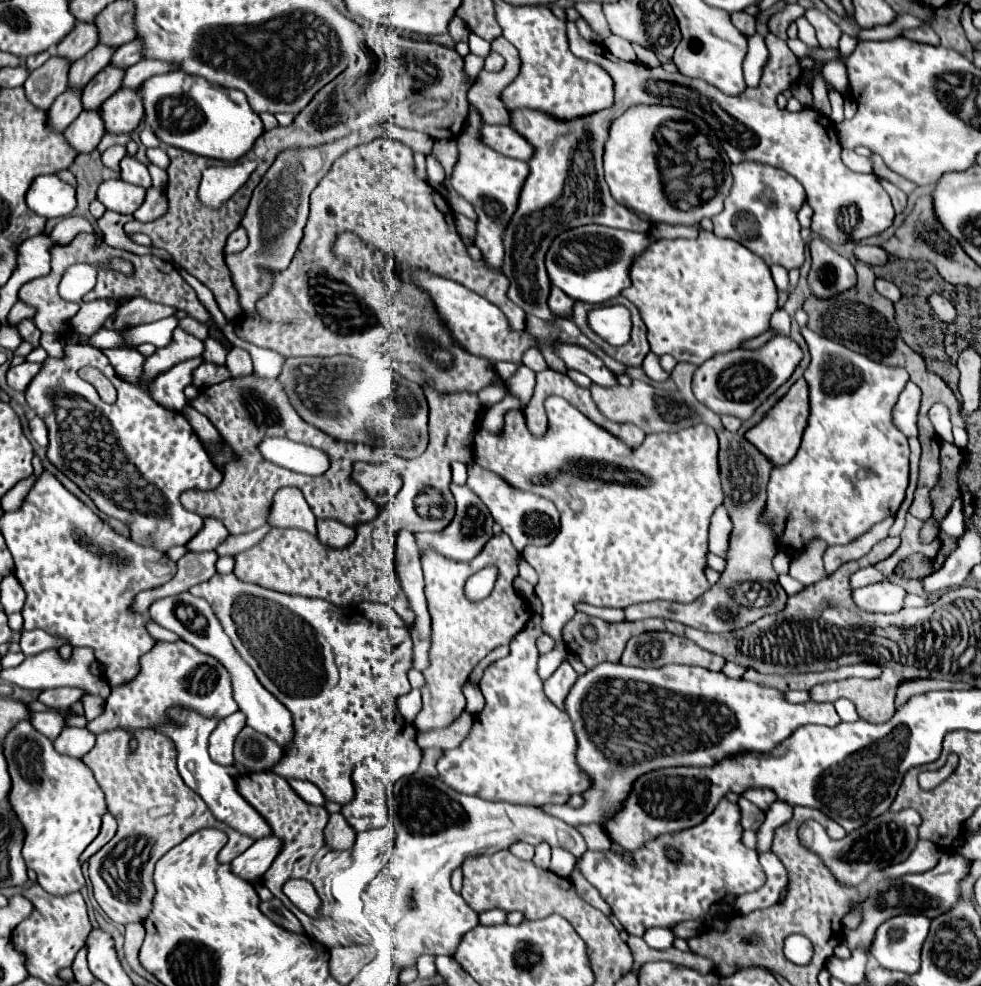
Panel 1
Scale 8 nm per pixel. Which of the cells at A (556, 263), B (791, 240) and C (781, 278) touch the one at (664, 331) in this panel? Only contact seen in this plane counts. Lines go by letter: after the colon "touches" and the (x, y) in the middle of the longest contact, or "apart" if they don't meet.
A: touches (630, 265)
B: touches (742, 245)
C: touches (773, 279)

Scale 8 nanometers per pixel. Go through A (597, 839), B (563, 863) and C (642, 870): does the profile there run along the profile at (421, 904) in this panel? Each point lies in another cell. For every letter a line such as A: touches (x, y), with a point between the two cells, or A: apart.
A: touches (582, 837)
B: touches (565, 852)
C: touches (582, 856)

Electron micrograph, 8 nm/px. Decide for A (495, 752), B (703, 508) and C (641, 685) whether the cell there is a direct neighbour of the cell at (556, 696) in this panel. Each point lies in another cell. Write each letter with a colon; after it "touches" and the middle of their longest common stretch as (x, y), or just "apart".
A: touches (549, 699)
B: touches (554, 671)
C: touches (569, 691)

